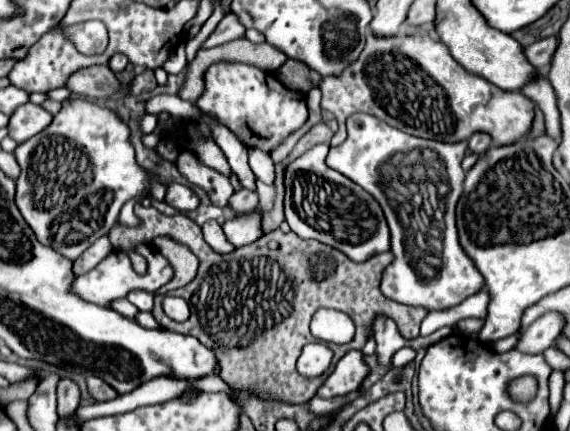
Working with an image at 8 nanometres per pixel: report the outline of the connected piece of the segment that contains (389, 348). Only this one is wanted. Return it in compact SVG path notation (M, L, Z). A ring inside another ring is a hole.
M377 318L375 320L375 342L377 342L377 364L379 366L391 366L391 358L393 354L403 348L403 346L411 346L411 348L421 348L427 346L429 342L437 342L445 336L449 336L453 330L451 328L441 328L435 334L427 336L427 338L417 338L417 340L405 340L399 332L397 326L393 324L393 320L389 318Z

